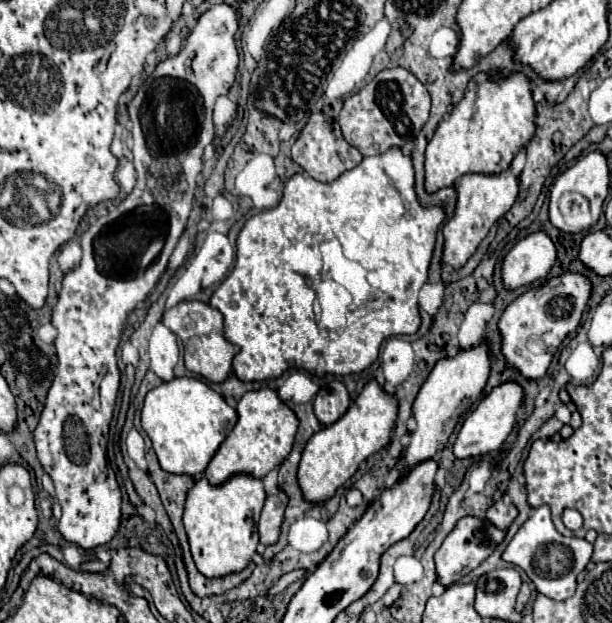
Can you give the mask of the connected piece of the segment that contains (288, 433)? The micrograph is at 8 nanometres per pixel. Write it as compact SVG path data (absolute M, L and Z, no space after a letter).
M262 387L258 391L248 391L236 405L238 423L230 431L230 435L222 441L216 455L208 463L204 475L212 485L224 483L228 477L236 473L248 473L258 479L266 477L272 469L280 467L282 461L288 457L294 435L298 431L298 417L294 411L278 397L276 389Z

